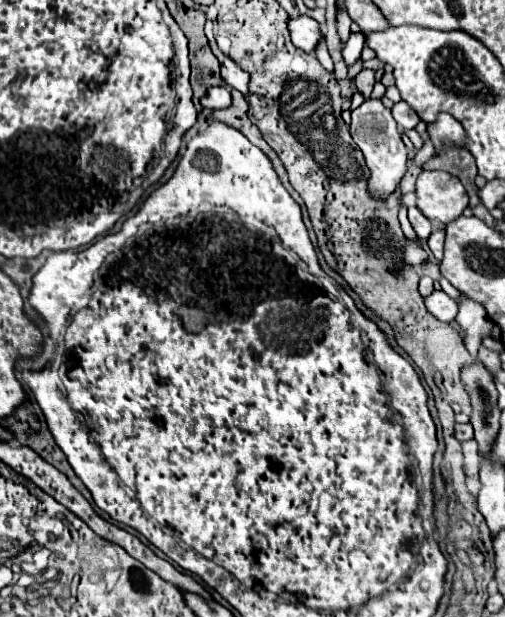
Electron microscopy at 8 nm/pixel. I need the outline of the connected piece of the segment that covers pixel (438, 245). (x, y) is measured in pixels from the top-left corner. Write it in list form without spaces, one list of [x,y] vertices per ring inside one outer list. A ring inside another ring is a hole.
[[[436,228],[436,230],[430,234],[430,238],[428,238],[428,246],[430,246],[432,254],[434,254],[438,260],[442,260],[442,250],[444,250],[444,230]]]

